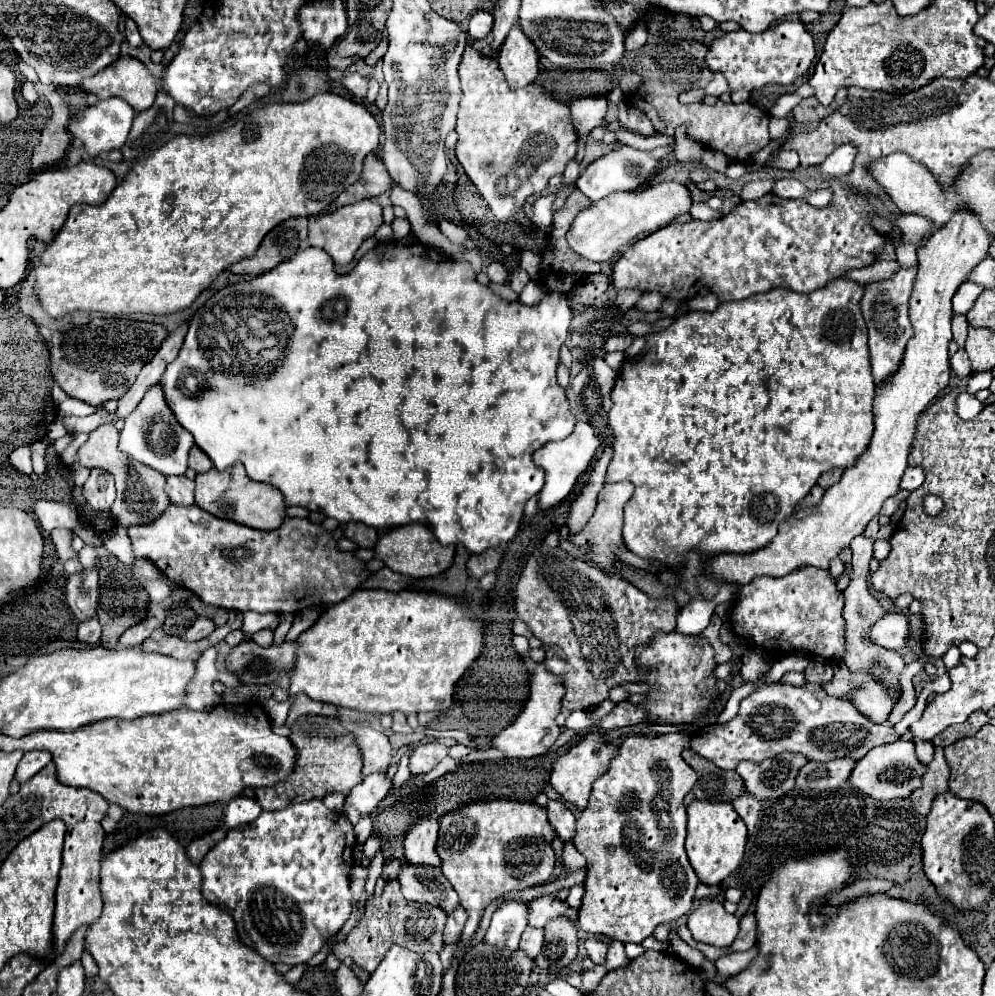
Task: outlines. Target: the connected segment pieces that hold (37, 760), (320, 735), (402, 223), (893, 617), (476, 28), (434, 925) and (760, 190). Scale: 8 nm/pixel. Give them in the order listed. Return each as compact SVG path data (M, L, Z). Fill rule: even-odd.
M30 750L22 756L18 768L16 768L16 780L20 784L24 784L26 780L30 780L36 772L40 772L48 762L50 762L50 752L48 750Z
M300 716L292 724L290 740L298 750L298 764L294 774L290 774L282 784L256 790L256 802L262 806L262 810L280 810L294 802L324 798L332 792L346 796L356 784L362 782L362 754L352 738L352 732L336 718Z
M396 218L396 220L392 222L392 236L394 236L394 240L404 238L408 232L410 232L408 220L398 220L398 218Z
M884 614L870 628L870 642L888 650L900 650L906 646L908 636L908 618L904 614Z
M476 10L470 18L468 34L474 40L480 40L480 38L486 38L490 34L490 30L492 30L492 14L486 10Z
M395 879L386 883L380 896L368 898L362 924L356 930L352 930L344 942L334 944L332 954L338 960L352 958L354 964L358 964L362 970L374 972L392 944L398 944L412 952L440 952L444 946L442 942L444 926L446 926L446 914L438 906L410 904L403 897L399 882Z
M750 182L750 184L746 184L744 188L742 188L742 194L740 194L740 198L742 200L756 200L756 198L762 198L764 194L768 194L770 190L772 190L772 182L766 182L762 186L762 182Z

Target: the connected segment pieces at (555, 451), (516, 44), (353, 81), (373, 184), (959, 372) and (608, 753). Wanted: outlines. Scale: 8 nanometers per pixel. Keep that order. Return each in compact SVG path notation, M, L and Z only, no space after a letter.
M578 422L574 426L574 432L568 438L564 438L562 442L548 442L546 446L538 448L538 452L534 452L534 462L546 470L546 484L544 484L544 488L540 492L540 500L538 500L540 510L548 510L548 508L556 506L560 500L564 500L572 492L580 474L584 474L588 470L590 462L594 460L598 448L600 448L600 440L594 434L594 428L588 422Z
M514 26L498 54L498 64L510 90L518 90L534 82L538 74L538 58L540 56L534 44L526 38L526 34L522 34L518 26Z
M350 74L350 76L344 76L342 78L342 84L358 98L366 98L366 92L368 92L368 78L360 76L360 74Z
M368 154L364 158L364 168L360 178L354 182L354 186L350 186L350 190L344 190L328 208L326 212L332 212L344 204L352 204L364 198L376 198L382 192L386 192L392 186L390 174L386 172L386 166L380 158L376 158L374 154Z
M958 350L958 352L952 356L950 364L952 364L952 370L956 372L956 376L958 376L958 378L968 378L968 376L972 374L970 360L966 358L966 352L964 352L964 350Z
M592 732L586 734L576 746L572 746L566 754L562 754L554 764L552 764L552 774L550 774L550 784L552 788L570 804L576 808L584 810L588 804L588 796L592 790L594 780L598 780L610 766L610 760L618 756L618 744L608 744L604 734Z

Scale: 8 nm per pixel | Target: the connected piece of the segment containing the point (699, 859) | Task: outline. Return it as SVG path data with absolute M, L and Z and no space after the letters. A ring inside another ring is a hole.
M694 800L688 806L686 852L700 882L708 886L718 886L726 876L730 876L738 868L746 848L746 834L746 824L728 802L716 804L706 800Z

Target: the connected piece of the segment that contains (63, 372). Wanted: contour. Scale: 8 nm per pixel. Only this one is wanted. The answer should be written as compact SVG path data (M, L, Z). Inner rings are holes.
M94 318L86 326L52 332L52 376L68 396L102 406L108 400L118 400L134 384L138 372L158 352L166 334L166 328L160 324L128 318Z

